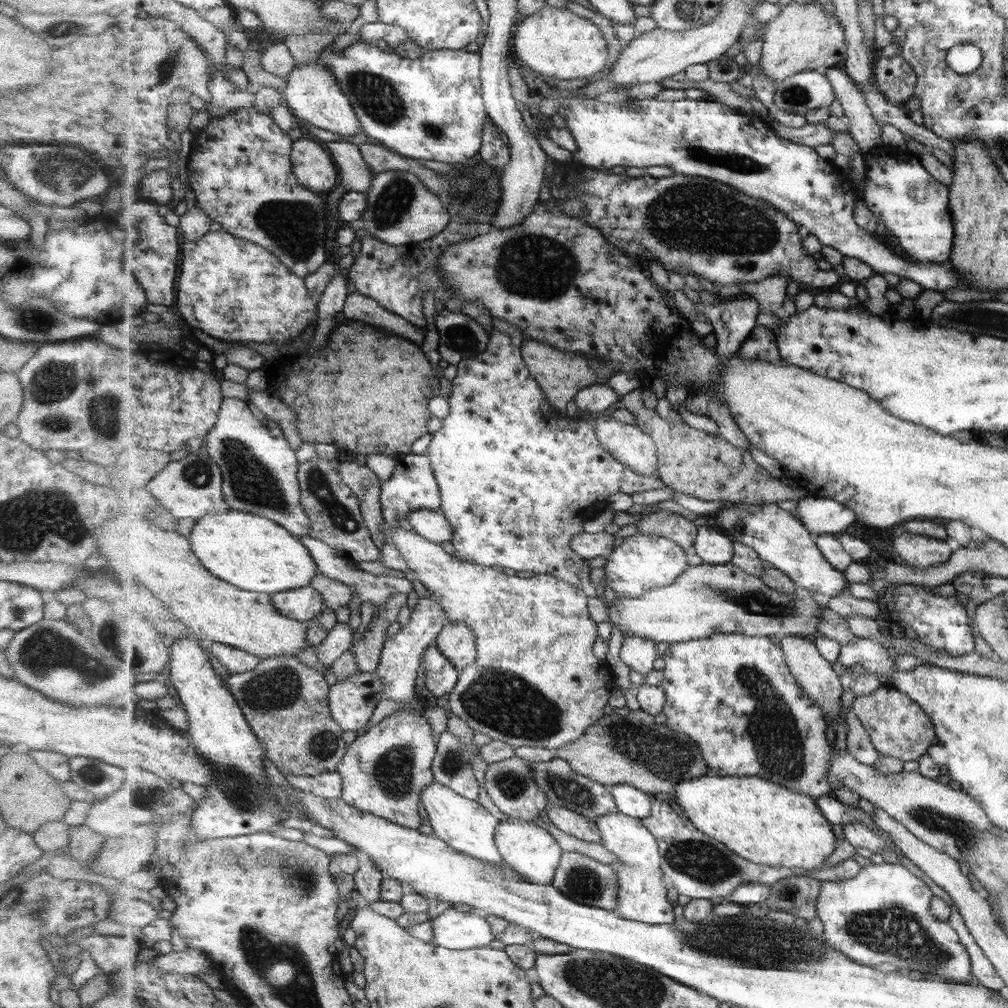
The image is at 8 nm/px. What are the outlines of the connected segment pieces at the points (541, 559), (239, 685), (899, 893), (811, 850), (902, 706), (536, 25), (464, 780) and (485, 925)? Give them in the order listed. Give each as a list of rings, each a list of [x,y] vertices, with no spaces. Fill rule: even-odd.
[[[494,319],[494,328],[490,333],[490,342],[485,354],[473,356],[473,359],[464,358],[457,366],[458,375],[452,380],[452,394],[448,398],[450,413],[442,420],[442,427],[434,434],[427,448],[427,455],[430,458],[433,473],[440,486],[442,496],[442,508],[449,522],[454,526],[455,536],[451,544],[455,549],[455,556],[461,560],[482,564],[486,567],[512,568],[514,571],[527,570],[535,574],[555,575],[557,578],[582,588],[580,572],[584,567],[584,559],[573,547],[573,536],[585,532],[585,522],[589,518],[606,509],[611,496],[620,492],[625,494],[635,494],[635,492],[647,492],[647,490],[657,490],[666,486],[660,478],[641,476],[633,471],[629,466],[617,460],[608,449],[601,446],[601,441],[597,438],[595,429],[587,416],[581,416],[574,421],[570,428],[559,428],[557,419],[561,414],[549,402],[542,386],[537,383],[535,377],[529,371],[528,365],[524,362],[522,355],[522,345],[527,339],[523,336],[523,330],[516,324],[505,319]]]
[[[295,655],[274,656],[262,658],[259,666],[251,672],[232,673],[227,684],[244,710],[255,734],[263,743],[266,755],[284,776],[317,776],[338,770],[348,751],[348,744],[343,740],[344,728],[333,718],[330,709],[331,685],[327,684],[325,676],[319,670],[307,666]]]
[[[871,863],[849,880],[823,882],[817,901],[822,938],[847,959],[865,966],[889,963],[898,969],[918,970],[925,977],[940,976],[955,984],[973,983],[969,952],[956,929],[930,911],[933,897],[931,888],[905,866]]]
[[[705,774],[677,784],[675,795],[679,807],[699,831],[757,864],[811,871],[824,866],[837,848],[835,832],[815,798],[760,776]]]
[[[891,685],[878,688],[867,695],[855,696],[852,708],[865,725],[868,735],[881,755],[894,756],[903,762],[918,760],[937,742],[932,717],[911,696]]]
[[[546,6],[527,16],[512,38],[513,51],[522,63],[545,77],[559,80],[591,78],[607,68],[609,48],[603,32],[592,21],[566,8]]]
[[[449,730],[437,737],[438,751],[432,766],[435,780],[461,793],[461,796],[477,800],[481,785],[473,774],[471,760],[476,754],[482,755],[481,746],[466,743]]]
[[[447,909],[432,920],[433,944],[452,950],[472,950],[489,947],[496,938],[487,917],[476,911],[461,912]]]

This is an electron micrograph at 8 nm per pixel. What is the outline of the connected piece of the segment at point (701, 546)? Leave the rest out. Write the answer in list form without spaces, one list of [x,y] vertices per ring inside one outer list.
[[[701,524],[694,538],[696,555],[709,564],[729,564],[733,558],[733,539],[712,524]]]

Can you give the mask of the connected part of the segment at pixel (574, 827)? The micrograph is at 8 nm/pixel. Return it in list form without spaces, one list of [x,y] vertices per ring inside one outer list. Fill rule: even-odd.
[[[549,803],[546,807],[546,813],[550,822],[569,836],[579,838],[584,842],[601,843],[603,841],[596,822],[579,812]]]

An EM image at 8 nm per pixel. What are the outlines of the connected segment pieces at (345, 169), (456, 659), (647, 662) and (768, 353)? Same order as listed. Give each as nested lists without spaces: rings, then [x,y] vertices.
[[[326,142],[328,151],[340,169],[339,184],[346,190],[367,193],[376,175],[367,164],[359,145],[351,142]]]
[[[448,622],[437,635],[436,645],[441,654],[448,658],[460,673],[477,658],[476,636],[473,629],[462,622]]]
[[[644,636],[625,637],[620,649],[620,658],[631,670],[647,677],[655,670],[655,660],[661,656],[657,652],[657,643]]]
[[[757,325],[755,331],[743,344],[740,352],[741,357],[745,357],[747,361],[763,360],[773,364],[782,363],[775,333],[762,325]]]

